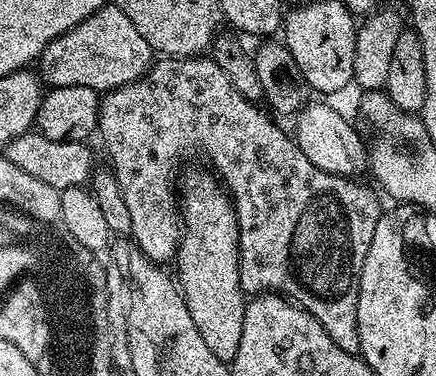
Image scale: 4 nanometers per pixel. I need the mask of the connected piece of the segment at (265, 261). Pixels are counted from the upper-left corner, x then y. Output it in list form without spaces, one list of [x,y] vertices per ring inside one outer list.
[[[205,55],[172,56],[159,59],[146,72],[144,78],[130,84],[120,85],[118,88],[107,91],[101,97],[98,106],[98,132],[100,137],[102,136],[103,142],[106,143],[106,152],[111,156],[110,163],[108,163],[109,167],[119,182],[120,194],[124,196],[129,217],[132,218],[133,243],[137,244],[138,249],[149,260],[153,260],[159,266],[165,265],[165,260],[173,261],[175,259],[180,239],[180,212],[176,207],[176,188],[174,190],[170,183],[174,180],[174,171],[177,170],[182,156],[188,155],[193,148],[203,148],[206,151],[207,158],[214,163],[215,169],[213,168],[213,171],[220,177],[221,183],[234,202],[236,218],[238,219],[238,269],[240,270],[243,292],[258,294],[265,290],[285,296],[286,299],[294,301],[298,307],[310,312],[312,318],[316,318],[316,322],[320,322],[320,326],[324,326],[324,330],[330,335],[332,342],[336,342],[336,346],[340,346],[340,350],[358,354],[361,350],[360,334],[357,330],[358,285],[361,282],[361,270],[364,266],[365,255],[368,254],[369,244],[374,237],[378,220],[382,217],[384,205],[378,201],[379,193],[373,187],[371,187],[372,189],[365,188],[361,184],[363,182],[361,179],[328,174],[324,170],[320,170],[320,166],[312,166],[312,162],[308,162],[308,158],[304,158],[304,154],[298,149],[297,143],[288,135],[287,129],[285,132],[280,125],[273,124],[258,108],[260,107],[257,103],[244,98],[244,95],[232,86],[228,75],[220,70],[220,66],[216,64],[214,59],[207,58]]]

